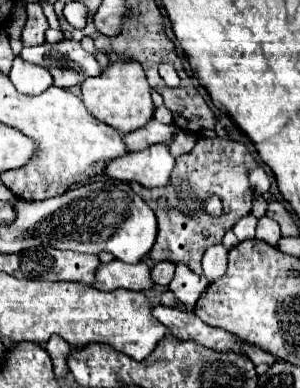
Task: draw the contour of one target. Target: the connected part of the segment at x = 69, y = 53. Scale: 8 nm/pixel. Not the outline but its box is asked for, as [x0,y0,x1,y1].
[20,39,102,89]

